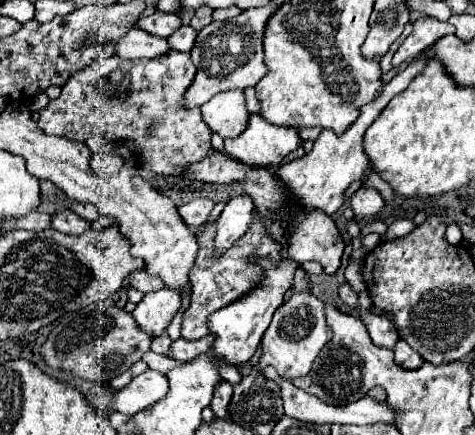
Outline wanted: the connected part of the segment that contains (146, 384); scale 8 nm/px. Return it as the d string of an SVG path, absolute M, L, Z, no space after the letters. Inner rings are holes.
M148 369L136 379L132 379L124 389L120 389L110 401L110 405L100 413L100 417L108 419L114 413L122 413L130 417L146 409L146 405L152 405L154 401L158 401L162 393L166 393L166 375Z

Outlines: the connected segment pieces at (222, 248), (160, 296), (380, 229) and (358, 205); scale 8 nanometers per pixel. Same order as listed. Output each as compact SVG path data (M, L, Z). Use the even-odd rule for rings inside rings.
M240 195L226 203L216 225L214 257L226 253L246 233L250 225L250 209L254 209L254 201L250 195Z
M160 289L144 295L144 299L136 305L132 315L142 331L146 331L152 337L160 337L180 307L180 291Z
M377 220L360 228L361 236L366 236L370 233L377 233L383 236L386 233L388 225L384 222Z
M360 187L360 189L352 195L350 205L352 205L352 211L354 211L356 217L366 219L366 217L376 215L376 213L384 207L384 199L382 199L382 195L380 195L376 189Z

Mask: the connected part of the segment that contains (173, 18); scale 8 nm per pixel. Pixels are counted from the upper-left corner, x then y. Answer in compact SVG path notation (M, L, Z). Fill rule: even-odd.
M156 11L150 17L142 17L138 23L138 29L158 35L158 37L170 37L178 27L182 27L182 19L176 13L162 13Z

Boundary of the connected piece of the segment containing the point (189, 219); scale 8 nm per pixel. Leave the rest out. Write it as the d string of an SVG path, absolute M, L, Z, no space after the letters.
M194 199L186 205L180 205L178 213L180 213L180 217L184 219L186 225L200 227L208 221L208 215L210 215L212 207L214 207L214 203L210 199Z

